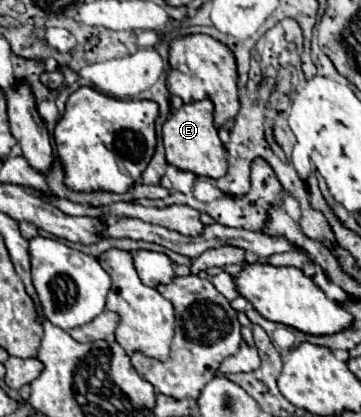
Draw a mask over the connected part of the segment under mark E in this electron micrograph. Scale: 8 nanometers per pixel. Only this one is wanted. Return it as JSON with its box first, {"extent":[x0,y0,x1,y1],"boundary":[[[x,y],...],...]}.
{"extent":[162,101,226,179],"boundary":[[[196,101],[182,105],[178,111],[174,111],[168,121],[162,127],[164,137],[164,149],[166,149],[166,161],[174,165],[176,169],[190,171],[194,175],[204,175],[218,179],[226,175],[226,149],[218,139],[218,131],[212,123],[212,101]]]}

